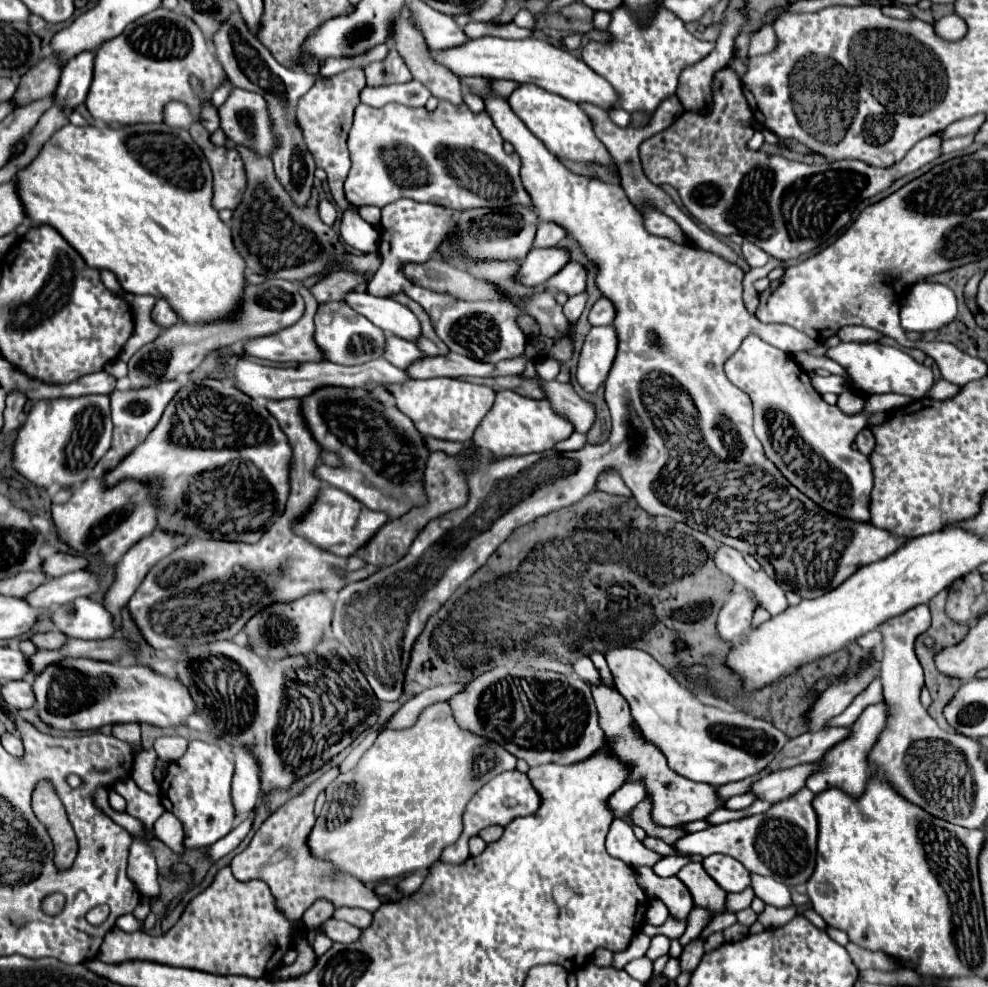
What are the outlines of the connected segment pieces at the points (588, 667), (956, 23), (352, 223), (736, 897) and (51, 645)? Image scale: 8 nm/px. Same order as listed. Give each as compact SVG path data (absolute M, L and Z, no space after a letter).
M582 656L582 658L574 664L574 672L576 672L576 676L578 676L580 680L584 680L586 684L596 686L596 684L600 682L600 674L598 674L598 670L594 668L594 664L592 664L592 660L590 660L588 656Z
M948 14L948 16L940 18L938 22L934 22L934 30L936 30L936 34L940 38L952 42L952 40L958 40L958 38L964 36L966 22L960 16L956 16L956 14Z
M350 208L350 212L344 212L340 224L340 236L346 244L364 254L378 250L380 236L378 232L374 232L372 224L366 224L366 220L358 216L358 208Z
M750 886L746 890L742 890L742 892L732 892L732 894L726 896L726 910L736 914L736 912L748 908L752 898L754 898L754 890Z
M54 630L54 632L46 632L46 634L34 634L32 642L38 648L46 648L46 650L54 650L54 648L62 648L62 644L66 644L66 636L62 636L62 632Z

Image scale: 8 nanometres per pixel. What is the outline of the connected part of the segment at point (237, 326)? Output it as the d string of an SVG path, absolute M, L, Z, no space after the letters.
M264 280L258 286L250 286L244 292L244 308L232 322L216 322L216 324L202 324L202 326L190 326L184 322L174 324L172 328L162 330L162 334L142 346L128 362L128 382L130 388L146 388L160 382L176 380L180 374L188 374L198 368L198 364L204 360L204 356L212 350L226 348L234 342L244 342L250 338L266 336L280 332L282 328L292 326L304 316L304 298L294 290L294 284L288 280Z

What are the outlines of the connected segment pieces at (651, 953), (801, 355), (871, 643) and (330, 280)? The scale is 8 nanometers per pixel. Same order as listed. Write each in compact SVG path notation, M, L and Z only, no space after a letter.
M662 934L656 935L652 938L652 944L650 944L648 952L646 952L646 958L654 962L656 958L668 954L668 950L670 950L670 938Z
M798 352L798 354L794 354L794 358L796 358L796 362L800 364L800 368L806 370L806 372L814 372L814 370L818 370L818 368L824 368L824 370L828 370L830 374L840 374L840 376L846 377L848 384L851 384L851 379L846 370L844 370L842 366L838 366L836 362L824 358L824 356L822 356L822 358L814 358L814 356L806 354L806 352Z
M868 632L868 634L860 636L856 642L858 642L866 652L868 652L868 650L876 648L876 646L882 642L882 634L880 634L880 632Z
M338 270L322 278L318 284L312 286L312 294L318 302L330 302L330 300L342 300L346 292L354 290L360 284L366 284L366 276L358 276L356 272Z

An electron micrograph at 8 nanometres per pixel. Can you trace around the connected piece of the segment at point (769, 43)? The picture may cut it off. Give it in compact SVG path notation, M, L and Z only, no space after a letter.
M764 26L764 28L760 28L760 30L752 36L748 56L768 54L768 52L774 50L774 46L778 46L778 40L776 40L776 34L774 34L774 28L772 28L772 26Z

